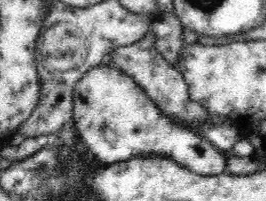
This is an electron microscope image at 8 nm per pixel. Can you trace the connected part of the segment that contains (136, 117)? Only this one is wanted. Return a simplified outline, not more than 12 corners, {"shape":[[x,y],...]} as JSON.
{"shape":[[103,62],[73,88],[95,164],[170,158],[203,176],[227,154]]}

